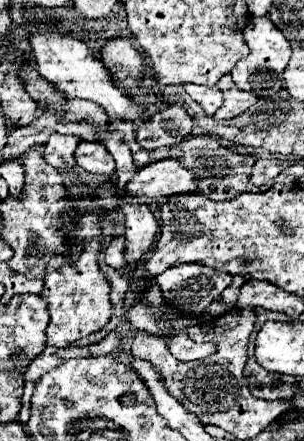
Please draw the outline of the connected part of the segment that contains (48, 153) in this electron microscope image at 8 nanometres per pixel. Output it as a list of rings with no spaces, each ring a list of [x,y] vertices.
[[[53,132],[47,140],[47,144],[43,144],[45,162],[63,172],[71,170],[75,166],[73,152],[75,152],[75,146],[79,144],[79,140],[81,138],[77,138],[77,136],[63,136],[63,134]]]

